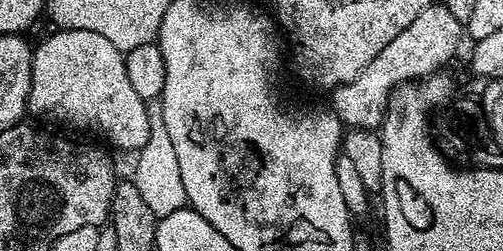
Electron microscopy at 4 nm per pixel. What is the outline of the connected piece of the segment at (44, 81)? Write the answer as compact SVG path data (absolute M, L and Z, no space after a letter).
M75 29L55 30L32 53L33 77L30 80L29 108L38 113L51 113L62 121L71 121L74 125L83 125L86 129L95 129L102 137L107 137L118 149L137 151L144 147L150 134L146 102L136 95L127 73L125 54L104 35L94 31L76 31Z

